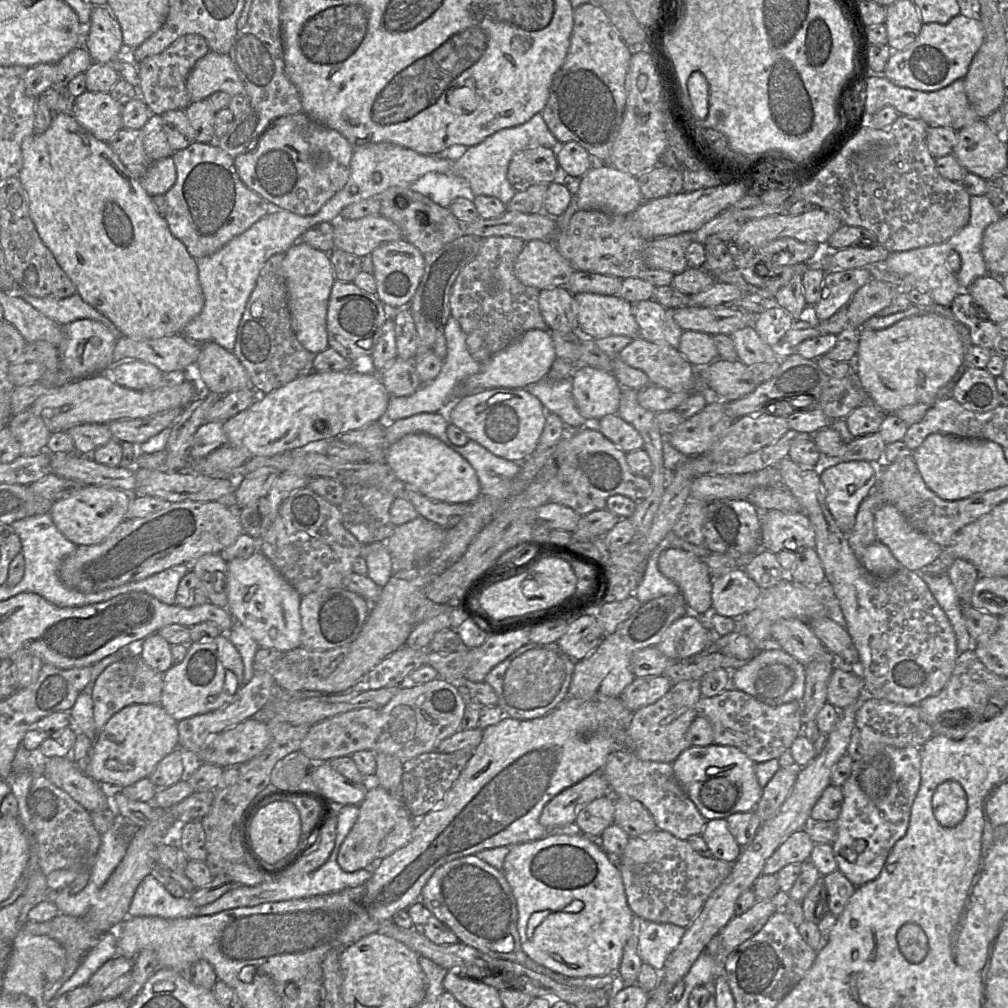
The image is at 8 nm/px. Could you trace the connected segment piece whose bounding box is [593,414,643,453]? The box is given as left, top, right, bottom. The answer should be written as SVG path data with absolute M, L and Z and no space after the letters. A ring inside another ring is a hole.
M617 414L607 415L595 422L593 426L626 453L643 449L641 435Z

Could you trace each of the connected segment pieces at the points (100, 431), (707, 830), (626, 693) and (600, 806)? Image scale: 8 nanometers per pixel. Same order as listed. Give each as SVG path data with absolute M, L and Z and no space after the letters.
M86 423L67 430L73 438L74 453L90 456L98 447L114 439L107 424Z
M725 819L706 821L701 833L713 858L728 863L734 863L740 856L742 849L730 832Z
M664 675L635 677L627 685L619 698L630 711L655 703L663 697L672 687L673 683Z
M614 797L597 798L585 806L575 820L580 833L599 839L602 832L614 824Z

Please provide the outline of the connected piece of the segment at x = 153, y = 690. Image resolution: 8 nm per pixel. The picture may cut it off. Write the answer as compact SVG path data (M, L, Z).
M133 654L109 665L97 678L91 695L97 734L102 731L108 720L124 707L133 704L160 704L163 674L149 667L139 654Z

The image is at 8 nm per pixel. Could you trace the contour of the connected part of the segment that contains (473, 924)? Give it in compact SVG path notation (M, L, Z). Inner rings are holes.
M476 855L457 858L437 868L423 887L420 901L453 931L460 943L492 958L516 962L564 985L583 989L618 986L617 973L599 977L571 978L555 973L530 959L521 947L517 930L517 903L509 883L502 871L490 866Z

